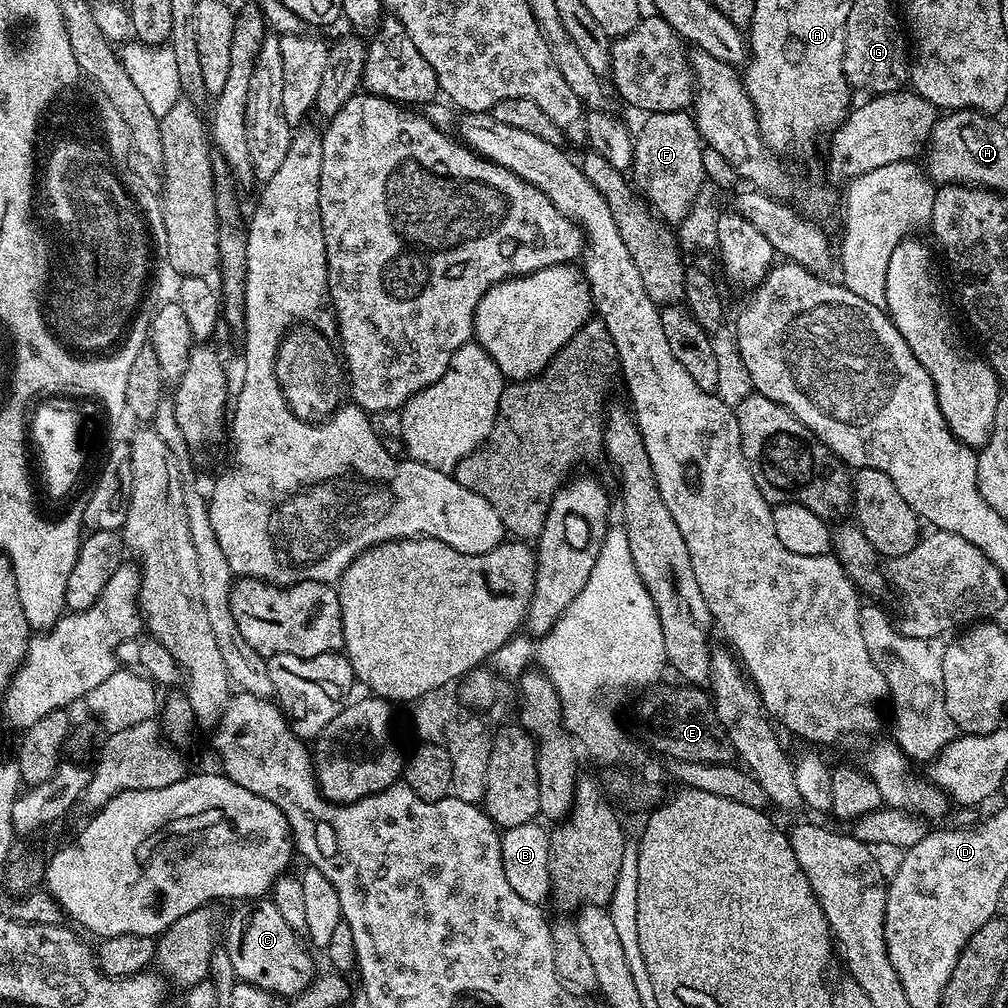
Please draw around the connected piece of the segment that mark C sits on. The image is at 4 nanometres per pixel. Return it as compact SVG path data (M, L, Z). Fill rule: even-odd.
M258 898L241 903L235 908L237 909L228 922L224 943L230 954L237 979L262 988L273 995L288 996L287 998L294 998L302 990L308 988L316 977L314 960L308 952L309 947L304 942L304 945L298 942L299 935L286 922L286 918L282 916L276 904L270 898Z

